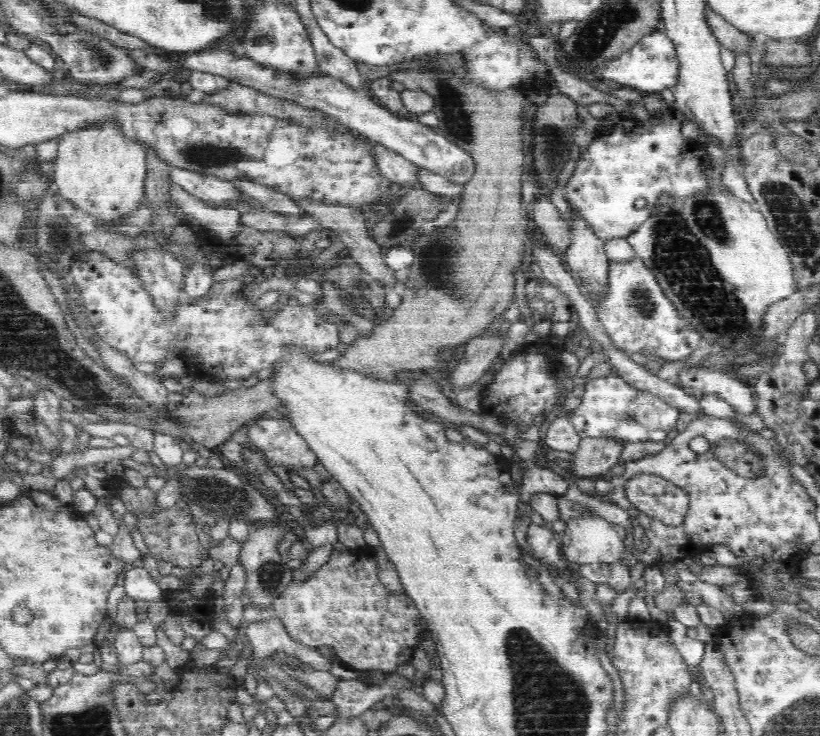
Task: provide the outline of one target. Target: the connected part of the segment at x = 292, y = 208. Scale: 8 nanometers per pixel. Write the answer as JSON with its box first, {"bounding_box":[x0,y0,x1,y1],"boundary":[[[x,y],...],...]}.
{"bounding_box":[235,180,306,216],"boundary":[[[235,180],[235,185],[244,194],[252,197],[262,204],[262,210],[286,214],[289,216],[306,216],[306,211],[291,197],[258,183],[248,180]]]}

